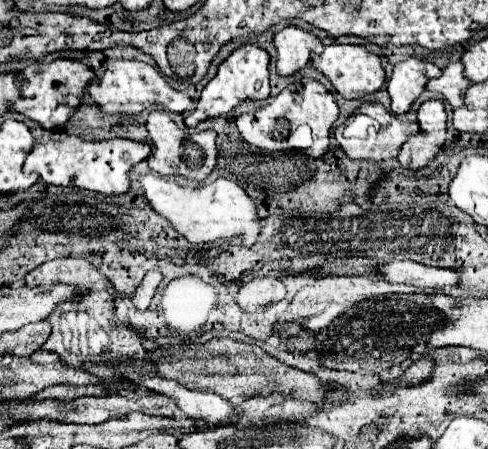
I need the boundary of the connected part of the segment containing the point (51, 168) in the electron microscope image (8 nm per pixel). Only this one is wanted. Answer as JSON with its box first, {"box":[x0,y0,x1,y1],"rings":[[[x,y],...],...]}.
{"box":[25,135,151,195],"rings":[[[67,135],[63,141],[37,143],[25,159],[25,169],[39,173],[41,181],[59,187],[81,187],[101,195],[125,195],[131,189],[129,173],[139,163],[149,159],[151,147],[129,139],[109,141],[85,141],[75,135]]]}

